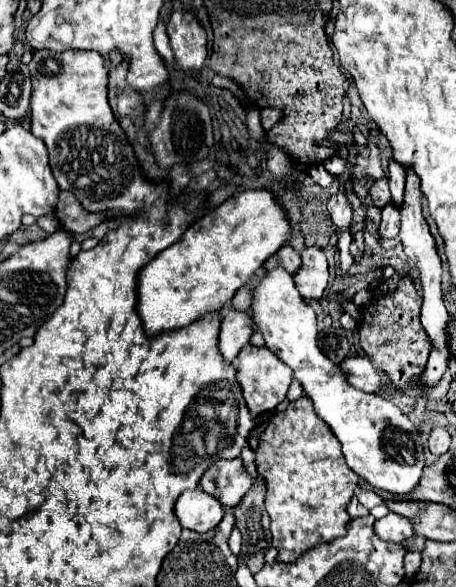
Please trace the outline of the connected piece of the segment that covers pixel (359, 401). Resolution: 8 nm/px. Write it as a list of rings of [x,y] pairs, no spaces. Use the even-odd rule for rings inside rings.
[[[273,270],[273,274],[265,272],[253,292],[251,314],[257,330],[265,336],[265,346],[293,370],[305,394],[313,400],[317,416],[327,422],[339,438],[349,468],[371,486],[391,494],[403,496],[411,492],[425,468],[425,454],[417,428],[389,398],[353,388],[341,366],[331,362],[317,348],[317,316],[297,292],[293,276],[285,270]]]

